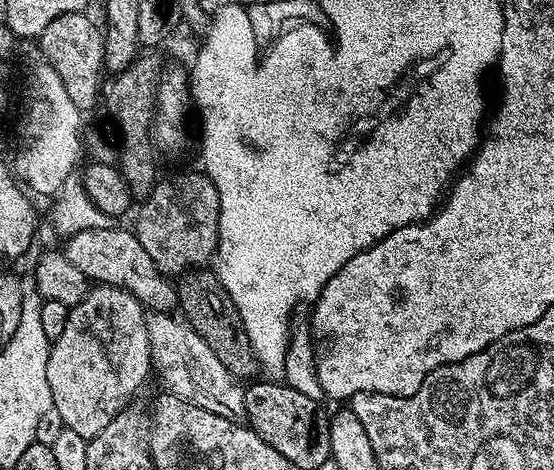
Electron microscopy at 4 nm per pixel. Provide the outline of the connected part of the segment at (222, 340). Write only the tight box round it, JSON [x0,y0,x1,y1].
[178,268,258,380]

